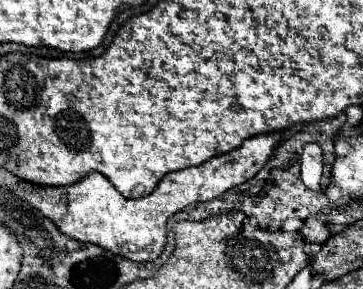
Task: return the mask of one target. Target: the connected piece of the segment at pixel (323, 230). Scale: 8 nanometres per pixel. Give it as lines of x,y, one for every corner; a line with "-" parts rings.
308,217
300,231
308,243
324,243
332,235
328,225
330,221
326,221
324,217

